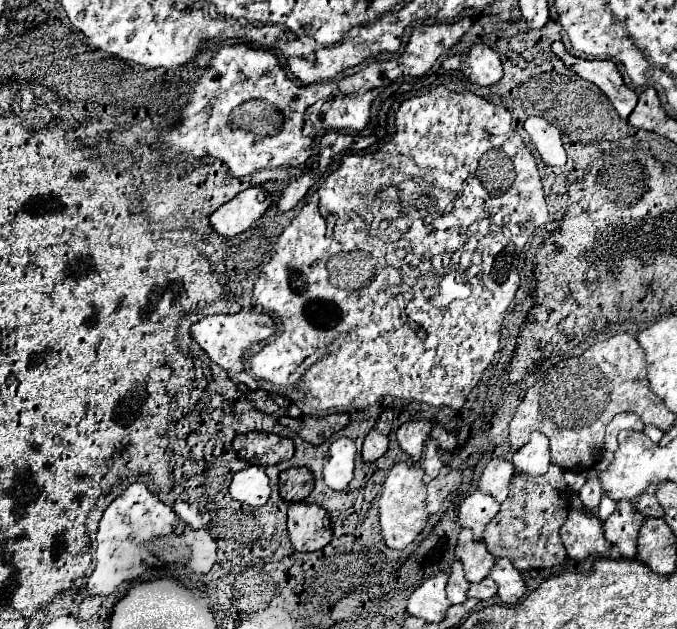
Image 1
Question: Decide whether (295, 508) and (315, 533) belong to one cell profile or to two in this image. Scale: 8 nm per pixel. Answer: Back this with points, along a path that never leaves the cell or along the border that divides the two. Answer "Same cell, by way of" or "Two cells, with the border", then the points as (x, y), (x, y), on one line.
Same cell, by way of (303, 524)

